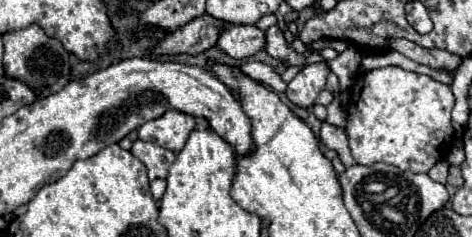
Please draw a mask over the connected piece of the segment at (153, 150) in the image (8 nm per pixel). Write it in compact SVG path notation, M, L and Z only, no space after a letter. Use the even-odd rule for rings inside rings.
M135 141L131 147L131 153L147 167L149 171L149 179L165 179L167 171L171 167L171 163L175 161L175 153L155 145L155 143L147 143L147 141Z

